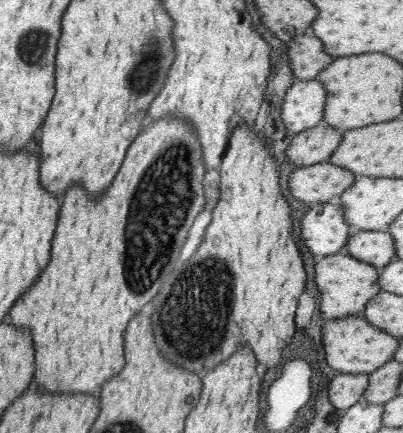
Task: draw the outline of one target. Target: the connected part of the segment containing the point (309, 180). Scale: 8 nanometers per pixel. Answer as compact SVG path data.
M325 161L293 170L288 189L295 199L314 206L329 201L331 197L340 197L356 178L352 171Z

